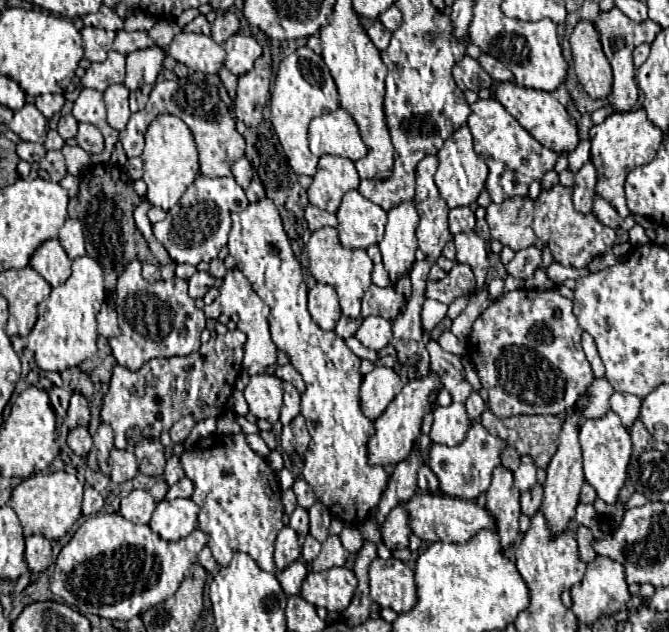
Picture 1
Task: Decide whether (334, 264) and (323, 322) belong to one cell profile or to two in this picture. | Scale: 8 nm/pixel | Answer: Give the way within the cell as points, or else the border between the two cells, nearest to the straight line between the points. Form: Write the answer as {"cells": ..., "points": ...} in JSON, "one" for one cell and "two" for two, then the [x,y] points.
{"cells":"two","points":[[317,283],[332,285],[335,288],[335,291],[337,292],[339,298],[342,315]]}

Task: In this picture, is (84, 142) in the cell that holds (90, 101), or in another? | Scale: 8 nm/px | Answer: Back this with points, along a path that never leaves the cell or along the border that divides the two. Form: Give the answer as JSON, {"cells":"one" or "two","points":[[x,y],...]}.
{"cells":"two","points":[[79,123],[95,125],[103,134],[104,149],[99,154],[90,154]]}

